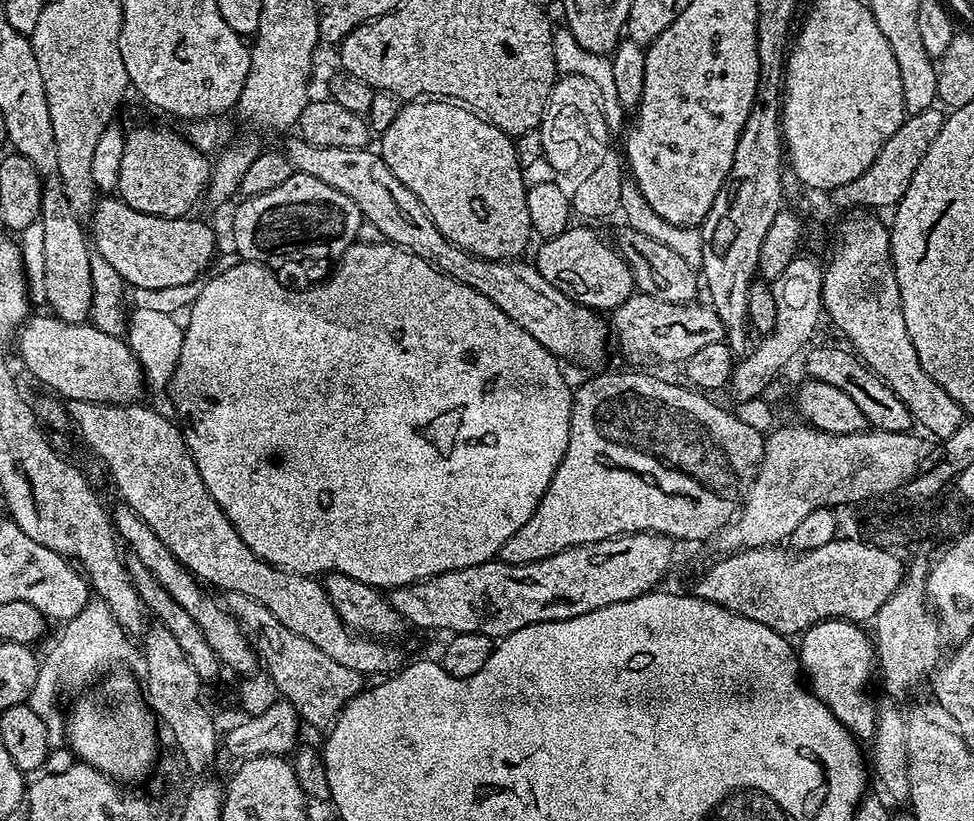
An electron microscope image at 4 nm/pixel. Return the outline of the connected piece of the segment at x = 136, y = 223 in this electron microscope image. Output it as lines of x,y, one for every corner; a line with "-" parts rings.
108,194
97,199
90,217
90,240
95,255
106,258
123,278
125,285
144,292
164,292
167,288
184,288
208,268
216,256
216,232
208,224
193,218
162,218
142,214
127,202

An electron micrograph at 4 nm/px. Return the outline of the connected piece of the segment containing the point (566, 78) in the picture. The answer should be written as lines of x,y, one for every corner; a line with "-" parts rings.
561,75
551,88
551,94
548,95
547,106
538,131
542,136
543,159
552,168
554,182
562,194
566,195
573,213
586,218
604,218
616,214
620,209
624,166
619,151
612,148
614,138
604,120
594,82
580,75

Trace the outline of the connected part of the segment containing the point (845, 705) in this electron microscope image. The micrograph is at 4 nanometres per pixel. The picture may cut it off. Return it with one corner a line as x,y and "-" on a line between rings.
819,620
813,628
807,628
798,640
800,670
807,687
822,701
826,707
846,726
857,741
868,742
876,734
877,701
872,701
868,693
868,683
874,680
874,644
864,633
865,629
848,620

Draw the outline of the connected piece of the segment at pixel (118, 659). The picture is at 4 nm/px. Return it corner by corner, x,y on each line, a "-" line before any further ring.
89,599
87,606
74,619
67,621
63,628
64,633
56,640
56,656
60,660
40,660
38,682
34,682
34,690
30,690
27,702
45,722
52,746
63,745
66,740
66,712
60,709
60,691
63,688
83,689
101,674
123,665
120,663
132,656
133,641
122,630
122,626
118,626
118,618
114,618
110,606
106,606
102,599

